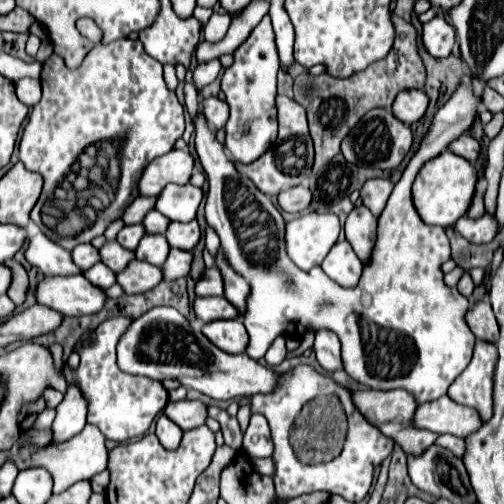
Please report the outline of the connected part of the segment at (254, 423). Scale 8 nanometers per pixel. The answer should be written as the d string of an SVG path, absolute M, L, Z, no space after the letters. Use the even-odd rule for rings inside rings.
M252 415L250 425L244 433L244 451L252 457L270 457L274 451L274 445L268 433L270 429L264 415Z

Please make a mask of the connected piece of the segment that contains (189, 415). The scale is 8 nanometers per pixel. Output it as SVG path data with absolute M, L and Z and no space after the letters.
M190 399L174 401L174 403L168 403L164 411L182 431L196 429L204 425L208 419L208 407L202 401L190 401Z

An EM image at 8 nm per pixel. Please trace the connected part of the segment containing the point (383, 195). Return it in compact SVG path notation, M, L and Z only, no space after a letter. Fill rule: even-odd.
M368 179L360 189L360 199L372 211L374 217L380 217L392 189L394 183L390 183L388 179Z

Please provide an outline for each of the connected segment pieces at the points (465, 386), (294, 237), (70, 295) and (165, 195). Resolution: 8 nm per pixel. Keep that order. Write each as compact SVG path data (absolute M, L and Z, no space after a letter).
M476 341L470 365L460 373L448 389L452 401L480 411L482 421L492 417L492 373L496 365L496 345Z
M306 213L286 223L286 251L300 269L320 265L340 233L338 217L332 213Z
M82 275L44 277L36 285L36 303L50 307L62 315L92 315L106 301L102 289L88 283Z
M168 185L160 191L156 199L156 211L160 211L170 221L188 223L196 217L198 205L202 201L202 189L194 185Z

